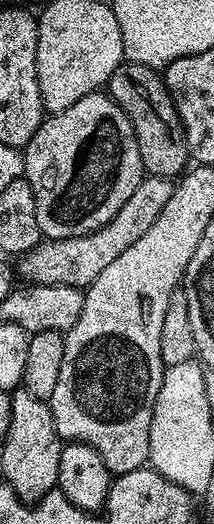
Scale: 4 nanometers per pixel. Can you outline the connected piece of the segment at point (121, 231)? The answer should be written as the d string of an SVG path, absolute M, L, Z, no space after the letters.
M148 175L140 182L138 189L134 189L134 193L130 193L130 201L126 201L126 205L122 205L122 209L118 209L118 213L114 213L111 221L106 225L102 225L97 231L92 231L89 235L74 237L73 239L41 241L37 247L19 256L19 278L21 275L24 278L21 280L27 281L29 284L74 285L75 287L86 289L96 280L98 273L102 273L102 269L106 269L106 265L112 264L121 253L126 253L126 249L130 249L130 245L134 245L134 241L138 241L138 237L142 237L142 233L146 233L146 229L150 229L150 225L154 225L154 221L158 221L162 208L166 206L166 201L170 201L170 193L173 186L172 179L163 179L160 175Z

